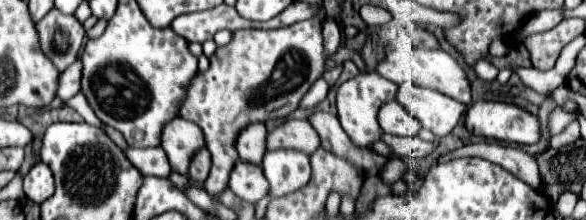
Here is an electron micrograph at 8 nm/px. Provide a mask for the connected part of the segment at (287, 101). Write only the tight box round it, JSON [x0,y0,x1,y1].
[179,18,325,200]

